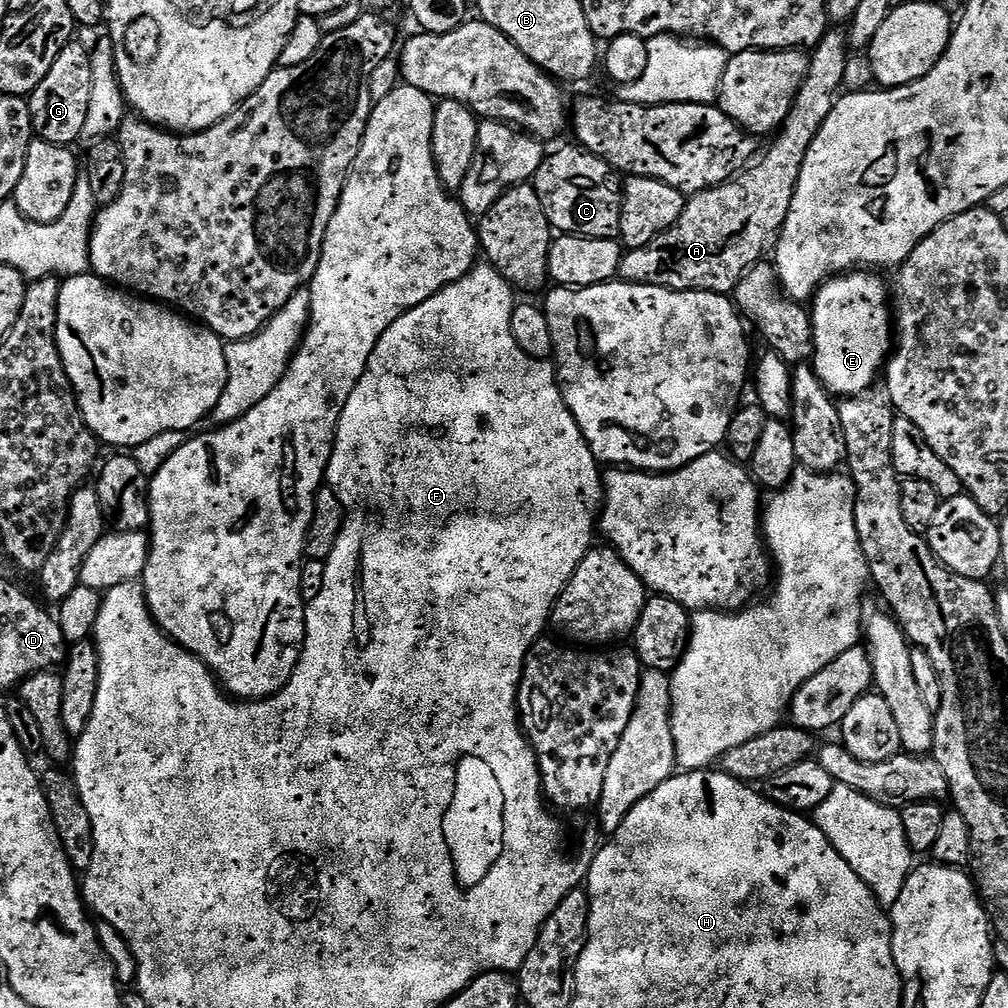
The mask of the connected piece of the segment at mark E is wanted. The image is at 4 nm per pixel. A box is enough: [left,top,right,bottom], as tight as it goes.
[810,270,894,397]

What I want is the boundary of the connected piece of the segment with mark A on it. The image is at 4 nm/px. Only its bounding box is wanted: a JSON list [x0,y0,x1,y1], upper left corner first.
[619,27,849,293]

